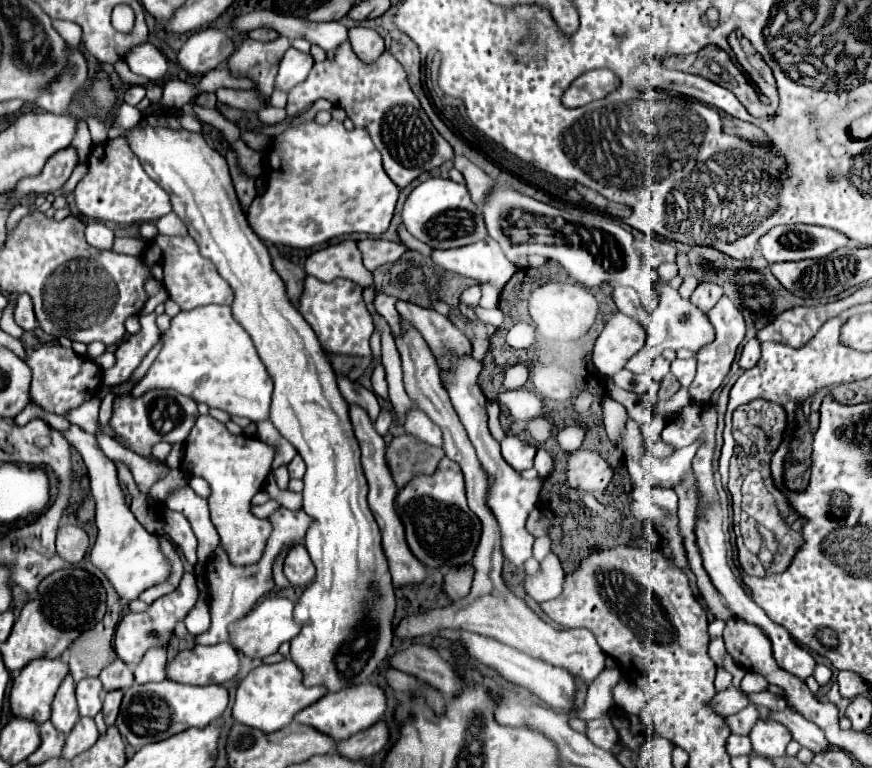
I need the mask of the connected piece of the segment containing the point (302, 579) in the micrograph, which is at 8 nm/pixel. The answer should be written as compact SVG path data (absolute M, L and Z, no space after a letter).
M302 544L288 552L284 560L284 574L292 586L308 586L314 580L314 572L316 568Z

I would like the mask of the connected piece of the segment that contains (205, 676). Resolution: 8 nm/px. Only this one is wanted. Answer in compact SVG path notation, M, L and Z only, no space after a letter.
M216 644L216 646L194 646L192 650L180 650L174 660L166 664L166 678L182 684L224 684L232 680L240 670L238 652L230 644Z

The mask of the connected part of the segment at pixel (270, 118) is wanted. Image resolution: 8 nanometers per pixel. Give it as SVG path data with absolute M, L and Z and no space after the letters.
M269 106L258 111L258 119L262 124L274 125L286 119L285 108Z

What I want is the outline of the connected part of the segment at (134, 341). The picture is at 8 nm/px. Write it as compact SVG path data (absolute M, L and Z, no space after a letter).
M156 314L140 316L142 330L128 340L124 340L116 350L116 364L110 370L104 370L104 384L116 386L124 382L140 364L140 360L148 354L148 350L160 340L160 330L156 326Z

